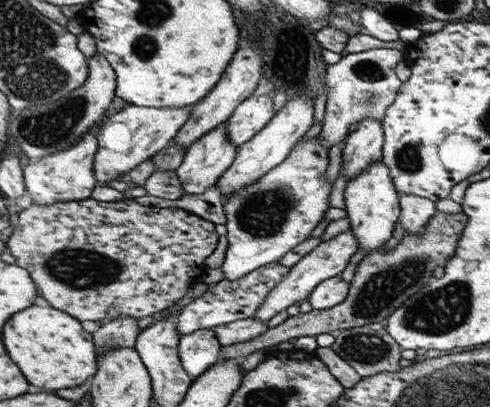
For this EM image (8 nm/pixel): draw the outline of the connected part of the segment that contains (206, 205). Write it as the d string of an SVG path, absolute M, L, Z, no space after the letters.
M216 186L206 188L204 192L196 194L182 194L176 200L166 200L166 198L156 198L156 196L144 195L135 197L134 201L143 206L156 206L158 208L176 207L183 209L187 213L192 213L212 224L224 224L226 221L220 190Z

